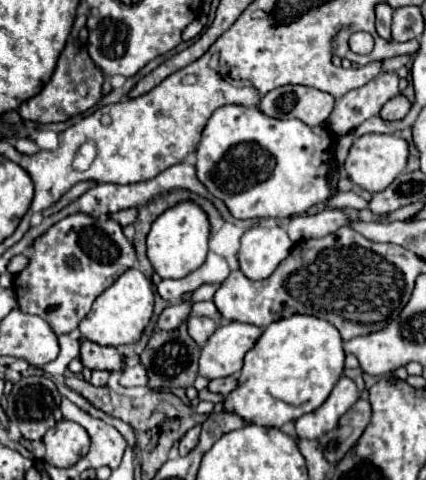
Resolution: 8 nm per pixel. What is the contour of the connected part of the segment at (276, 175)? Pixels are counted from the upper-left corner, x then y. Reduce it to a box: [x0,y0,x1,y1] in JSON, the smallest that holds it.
[196,106,334,218]

